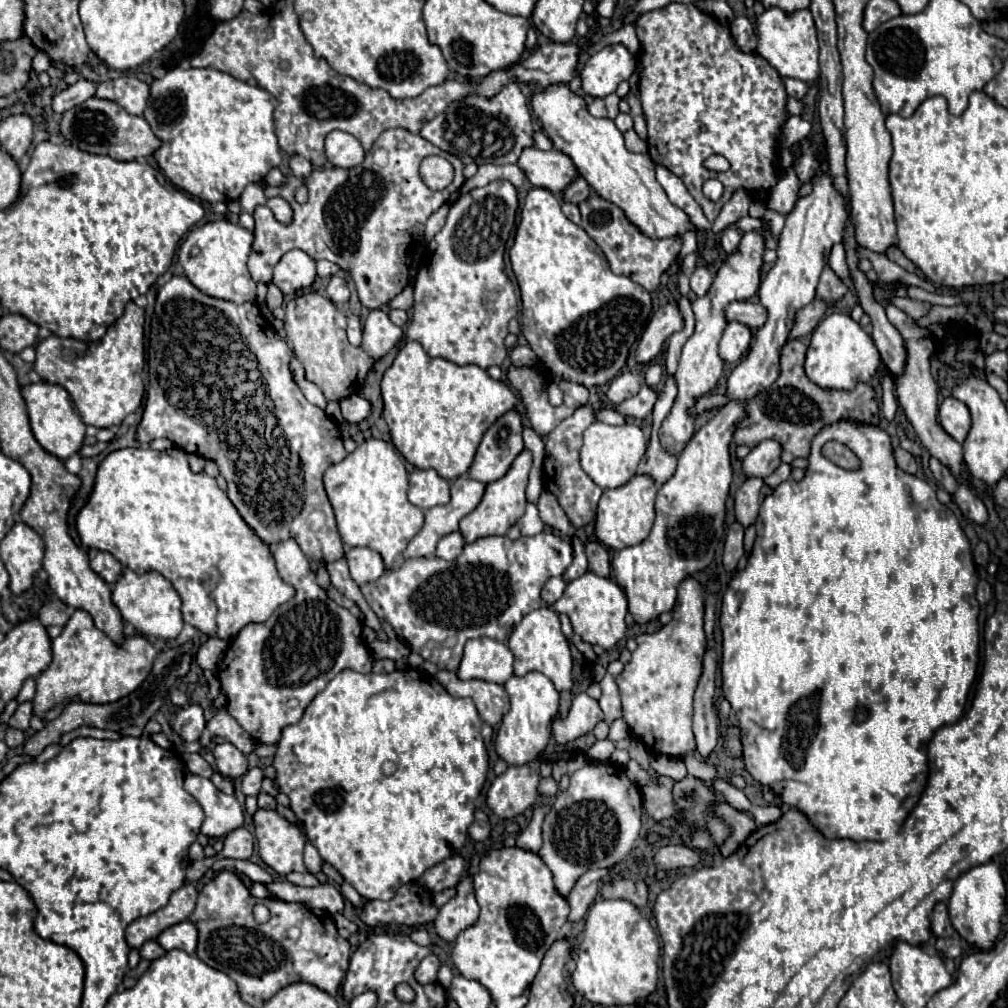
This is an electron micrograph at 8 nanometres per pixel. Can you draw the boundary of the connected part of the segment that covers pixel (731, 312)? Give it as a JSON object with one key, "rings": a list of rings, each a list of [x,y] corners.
{"rings":[[[731,302],[725,308],[725,320],[727,322],[739,322],[749,326],[751,330],[757,330],[759,326],[765,324],[767,312],[761,304],[753,302]]]}

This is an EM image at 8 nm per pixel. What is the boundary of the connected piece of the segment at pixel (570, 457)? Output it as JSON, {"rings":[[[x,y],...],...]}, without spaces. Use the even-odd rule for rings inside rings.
{"rings":[[[587,404],[583,408],[577,408],[569,418],[565,418],[549,436],[547,436],[547,446],[545,446],[545,464],[543,464],[543,486],[553,492],[569,516],[569,520],[581,528],[593,520],[597,502],[601,498],[601,488],[585,474],[585,470],[579,464],[579,450],[583,444],[583,432],[587,426],[595,422],[593,418],[593,408],[599,408],[603,404]]]}

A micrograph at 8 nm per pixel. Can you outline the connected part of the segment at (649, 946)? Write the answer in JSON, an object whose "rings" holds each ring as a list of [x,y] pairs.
{"rings":[[[597,900],[587,914],[585,940],[571,982],[593,1004],[627,1006],[655,992],[659,978],[659,936],[627,900]]]}

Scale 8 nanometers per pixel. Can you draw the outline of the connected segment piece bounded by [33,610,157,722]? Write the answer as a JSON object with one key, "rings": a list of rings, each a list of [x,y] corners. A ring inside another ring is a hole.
{"rings":[[[75,610],[75,614],[63,626],[63,632],[53,640],[53,662],[51,662],[51,666],[43,674],[37,676],[33,714],[39,716],[43,722],[49,722],[55,718],[55,714],[59,714],[59,710],[61,710],[61,706],[65,706],[65,702],[89,702],[89,704],[115,702],[115,700],[131,694],[135,688],[139,688],[139,684],[143,684],[143,680],[149,676],[149,672],[153,668],[155,658],[157,658],[157,650],[143,636],[127,638],[125,646],[119,648],[101,630],[97,630],[93,626],[93,620],[85,610]]]}

